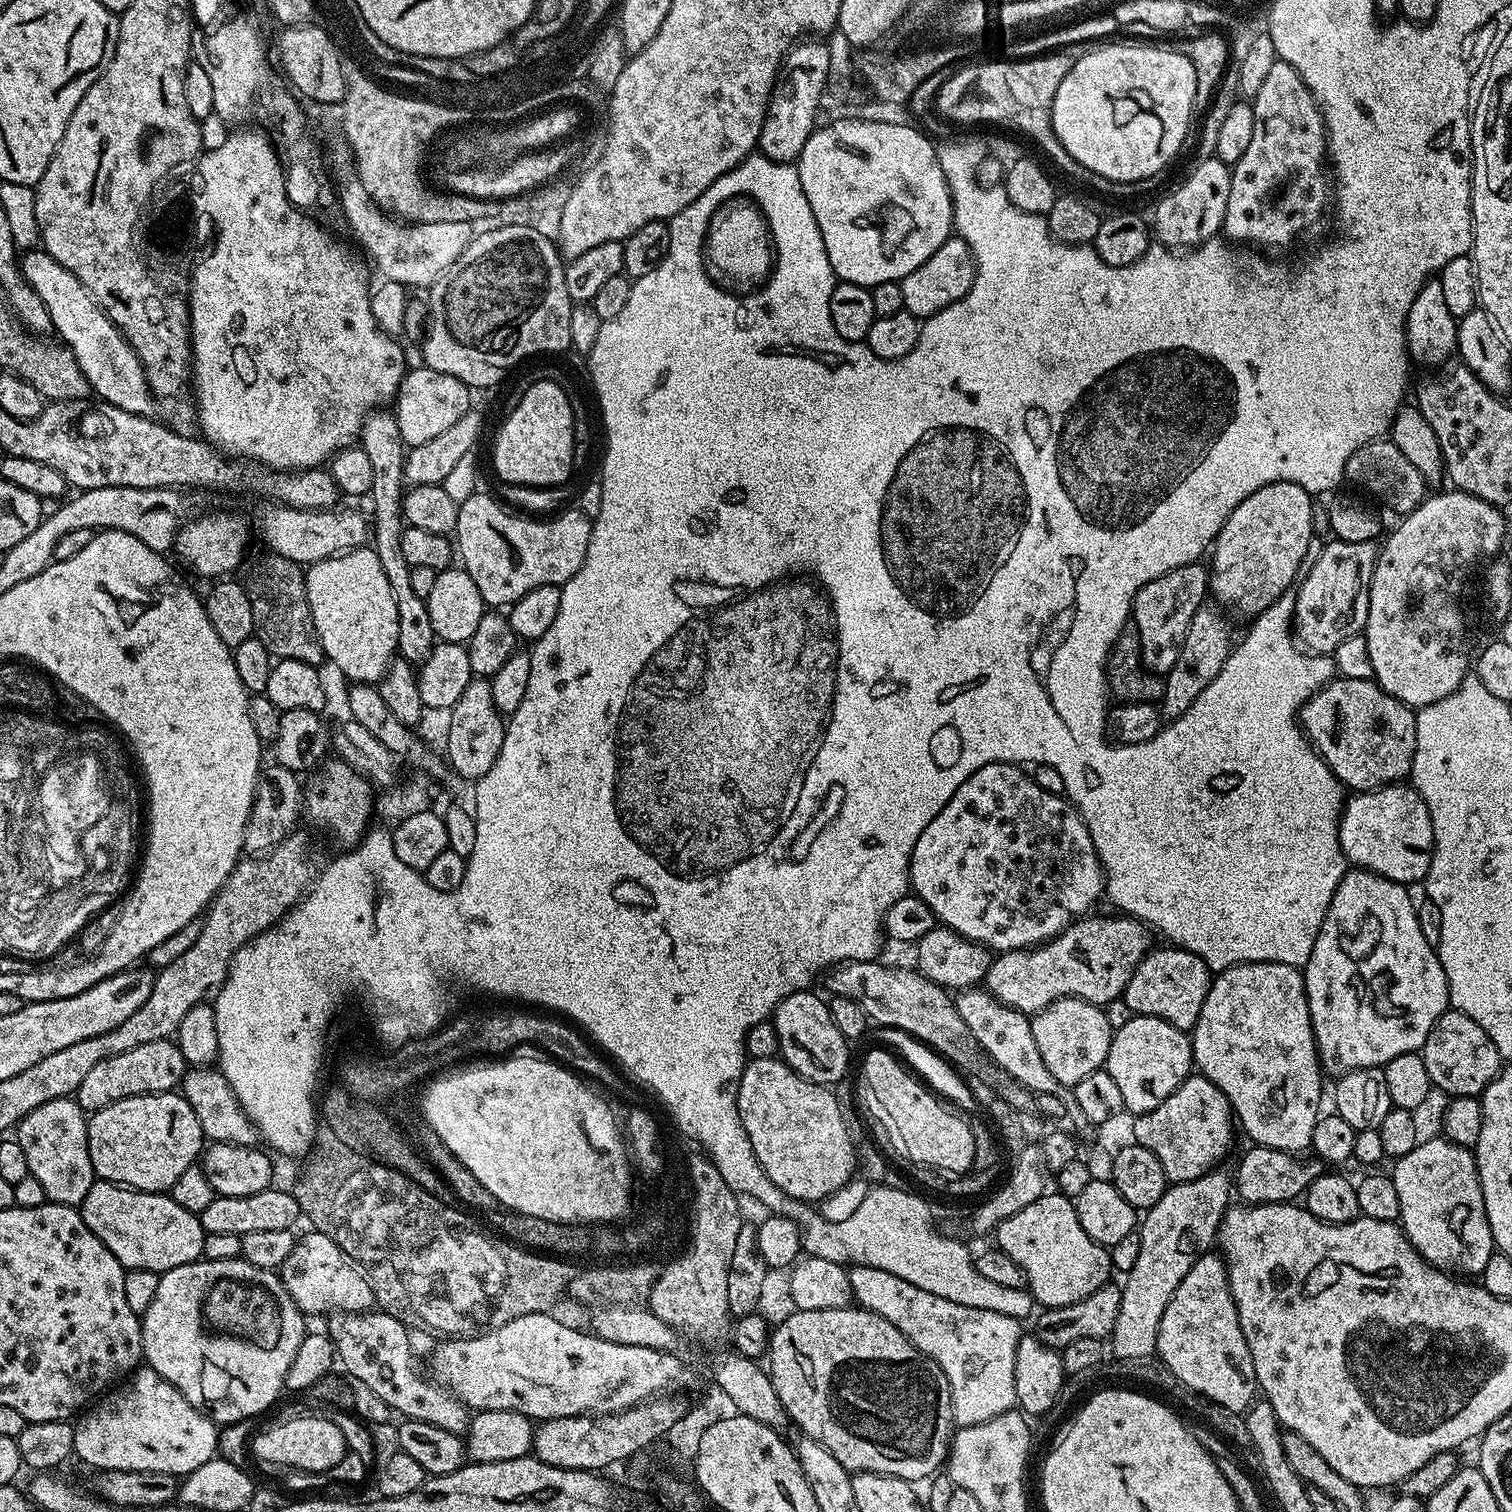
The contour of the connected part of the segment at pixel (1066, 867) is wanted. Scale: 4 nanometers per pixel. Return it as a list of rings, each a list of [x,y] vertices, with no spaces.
[[[987,764],[970,778],[966,778],[962,786],[958,786],[954,798],[950,798],[950,802],[942,806],[942,810],[930,822],[930,826],[922,830],[918,842],[914,842],[914,854],[908,875],[911,891],[920,896],[922,902],[926,902],[926,906],[930,906],[930,910],[943,927],[954,930],[967,940],[978,942],[996,954],[1019,948],[1035,948],[1037,944],[1053,940],[1064,928],[1069,928],[1073,920],[1089,915],[1095,909],[1092,907],[1104,896],[1104,869],[1101,868],[1100,859],[1094,850],[1088,824],[1080,817],[1075,804],[1069,802],[1063,795],[1055,796],[1044,792],[1042,786],[1035,784],[1023,767],[1014,764]]]

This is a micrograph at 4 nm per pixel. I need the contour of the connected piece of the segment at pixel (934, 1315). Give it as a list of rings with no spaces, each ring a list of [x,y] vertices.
[[[852,1266],[847,1271],[855,1303],[898,1326],[914,1347],[938,1362],[946,1382],[950,1382],[953,1425],[965,1428],[990,1422],[990,1418],[984,1418],[984,1358],[988,1358],[984,1352],[998,1352],[996,1356],[1002,1358],[1016,1354],[1022,1335],[1021,1321],[1010,1318],[1010,1314],[978,1310],[978,1306],[961,1306],[950,1302],[950,1298],[938,1298],[938,1294],[918,1290],[918,1286],[902,1282],[902,1278],[886,1270]]]

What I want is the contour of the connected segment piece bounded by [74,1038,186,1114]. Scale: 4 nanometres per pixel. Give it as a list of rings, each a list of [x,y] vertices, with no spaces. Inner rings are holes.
[[[175,1039],[146,1042],[146,1046],[134,1046],[134,1050],[102,1058],[102,1062],[98,1062],[98,1066],[93,1066],[90,1074],[86,1074],[86,1079],[82,1081],[82,1086],[78,1086],[74,1098],[85,1113],[91,1114],[114,1102],[122,1102],[122,1098],[153,1096],[159,1092],[179,1089],[185,1071],[186,1061]]]

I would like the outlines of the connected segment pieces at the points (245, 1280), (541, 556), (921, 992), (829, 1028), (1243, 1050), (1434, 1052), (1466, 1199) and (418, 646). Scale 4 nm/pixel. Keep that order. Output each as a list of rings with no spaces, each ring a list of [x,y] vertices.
[[[201,1258],[195,1264],[178,1266],[161,1275],[158,1290],[154,1293],[154,1302],[150,1302],[150,1306],[140,1321],[142,1342],[144,1343],[143,1359],[146,1361],[147,1367],[162,1374],[162,1378],[166,1378],[166,1382],[170,1382],[170,1386],[177,1388],[182,1394],[182,1398],[186,1398],[186,1402],[190,1402],[190,1406],[203,1412],[209,1420],[220,1426],[233,1424],[239,1420],[256,1418],[259,1412],[266,1411],[279,1398],[280,1392],[282,1393],[284,1388],[286,1370],[290,1370],[290,1362],[294,1362],[294,1354],[298,1354],[298,1346],[302,1346],[302,1338],[306,1334],[304,1320],[306,1321],[305,1313],[301,1312],[300,1307],[294,1302],[294,1298],[290,1298],[286,1286],[273,1269],[259,1268],[242,1258],[234,1260],[205,1260]]]
[[[483,490],[475,491],[470,498],[466,498],[459,505],[454,548],[458,553],[459,563],[470,574],[470,578],[474,578],[478,594],[482,594],[485,605],[510,606],[518,598],[522,598],[522,594],[538,586],[547,584],[563,586],[571,576],[578,574],[582,562],[586,559],[586,550],[590,546],[592,520],[584,512],[564,510],[551,518],[529,518],[527,515],[509,510],[495,495],[487,496]]]
[[[879,959],[849,960],[835,965],[823,977],[824,984],[832,996],[858,1002],[869,1021],[876,1023],[877,1020],[878,1025],[885,1028],[908,1032],[929,1048],[935,1049],[957,1069],[972,1068],[982,1060],[977,1043],[969,1036],[949,989],[930,982],[930,978],[926,978],[919,970],[911,967],[891,968],[888,964],[880,963]]]
[[[812,990],[795,992],[777,1004],[774,1023],[778,1030],[779,1055],[802,1078],[816,1084],[836,1086],[848,1072],[850,1044],[838,1034],[838,1026],[834,1026],[834,1018],[830,1018],[827,1003],[823,999],[820,1001],[814,993]]]
[[[1246,963],[1236,964],[1224,972],[1217,973],[1213,982],[1208,988],[1205,1002],[1202,1004],[1202,1011],[1198,1016],[1198,1022],[1191,1029],[1190,1039],[1192,1042],[1192,1056],[1195,1067],[1199,1073],[1216,1086],[1228,1098],[1232,1107],[1233,1115],[1240,1124],[1245,1134],[1252,1140],[1253,1145],[1268,1149],[1278,1149],[1289,1152],[1292,1155],[1301,1155],[1311,1147],[1314,1126],[1320,1117],[1320,1102],[1322,1100],[1322,1078],[1324,1071],[1320,1066],[1320,1057],[1317,1054],[1316,1040],[1313,1038],[1313,1024],[1310,1022],[1310,1010],[1308,995],[1305,993],[1303,973],[1293,964],[1286,963]]]
[[[1455,1010],[1444,1012],[1442,1018],[1434,1022],[1430,1034],[1426,1034],[1422,1055],[1433,1089],[1441,1088],[1448,1098],[1479,1097],[1502,1067],[1498,1046],[1490,1042],[1490,1034],[1486,1034],[1486,1030],[1482,1030],[1482,1026],[1474,1022],[1474,1018]]]
[[[1447,1138],[1421,1139],[1410,1154],[1395,1161],[1396,1169],[1390,1172],[1394,1186],[1398,1186],[1398,1202],[1402,1202],[1399,1223],[1408,1240],[1427,1264],[1449,1274],[1480,1274],[1494,1251],[1490,1222],[1482,1202],[1482,1186],[1476,1169],[1476,1153],[1471,1147],[1455,1144]]]
[[[388,410],[371,413],[364,421],[358,444],[366,450],[366,455],[370,457],[370,466],[374,469],[374,482],[370,493],[370,501],[372,500],[370,544],[378,554],[378,562],[382,562],[382,570],[386,570],[386,582],[390,582],[390,594],[394,594],[394,607],[398,610],[398,652],[413,666],[419,666],[431,654],[438,641],[434,634],[434,626],[430,626],[428,602],[418,598],[418,594],[414,594],[414,589],[410,587],[412,568],[406,562],[406,554],[402,554],[402,534],[406,527],[403,513],[406,491],[404,479],[406,445],[402,434],[398,434],[395,415]]]

